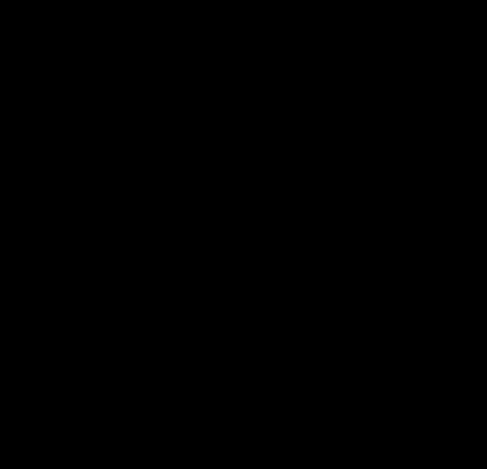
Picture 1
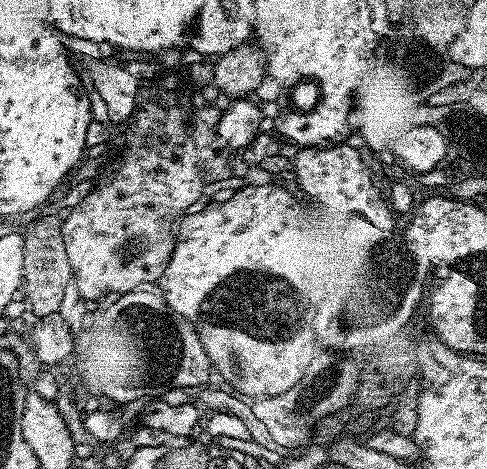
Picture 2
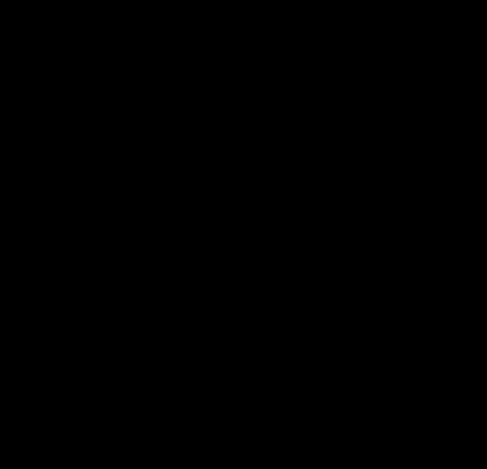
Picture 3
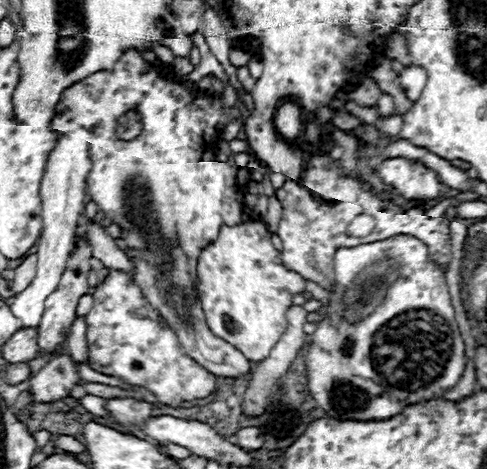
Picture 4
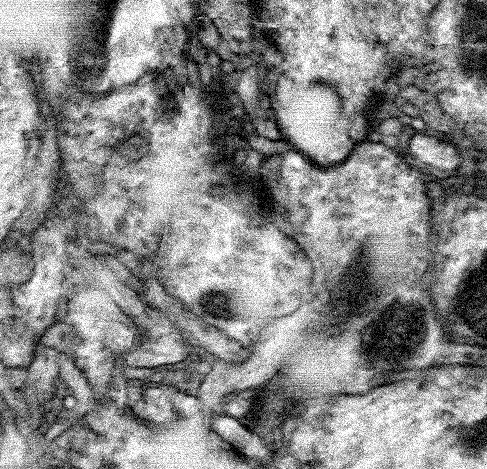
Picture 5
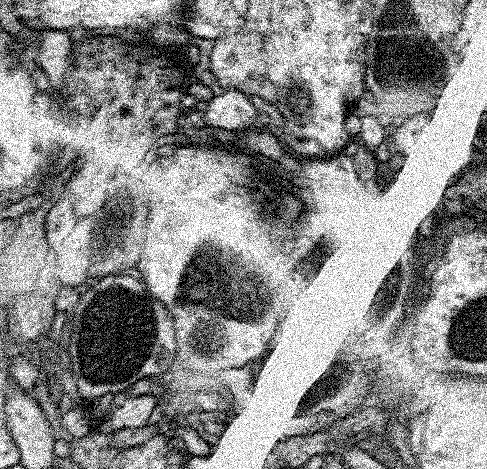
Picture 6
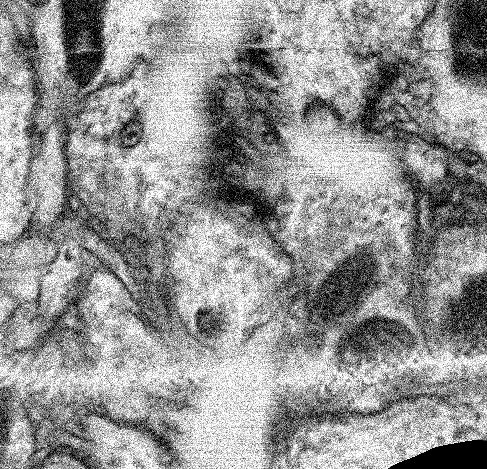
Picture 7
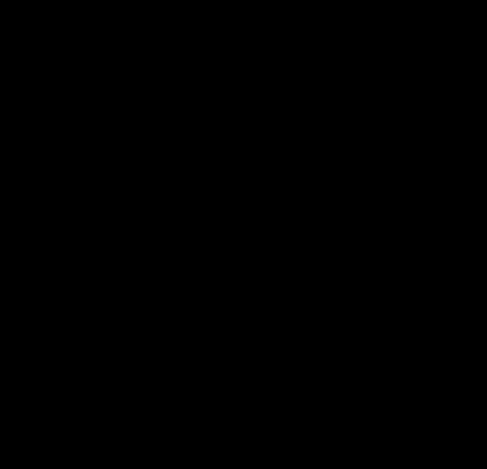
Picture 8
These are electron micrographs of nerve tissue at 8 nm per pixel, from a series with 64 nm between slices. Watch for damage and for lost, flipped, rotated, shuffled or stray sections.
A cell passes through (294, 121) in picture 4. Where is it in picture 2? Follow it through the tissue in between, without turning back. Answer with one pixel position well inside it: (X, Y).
(306, 96)

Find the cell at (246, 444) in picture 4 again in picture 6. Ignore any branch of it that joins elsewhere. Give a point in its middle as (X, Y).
(335, 387)

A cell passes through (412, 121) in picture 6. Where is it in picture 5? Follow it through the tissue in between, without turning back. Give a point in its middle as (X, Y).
(440, 154)

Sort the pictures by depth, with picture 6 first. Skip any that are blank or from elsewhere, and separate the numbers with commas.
6, 2, 5, 7, 4

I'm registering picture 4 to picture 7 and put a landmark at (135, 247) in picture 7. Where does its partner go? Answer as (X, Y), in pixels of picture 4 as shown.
(160, 249)

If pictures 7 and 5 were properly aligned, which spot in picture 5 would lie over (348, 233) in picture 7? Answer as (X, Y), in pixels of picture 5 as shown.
(356, 223)

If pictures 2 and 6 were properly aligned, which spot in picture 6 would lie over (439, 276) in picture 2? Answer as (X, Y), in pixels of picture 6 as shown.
(420, 294)

